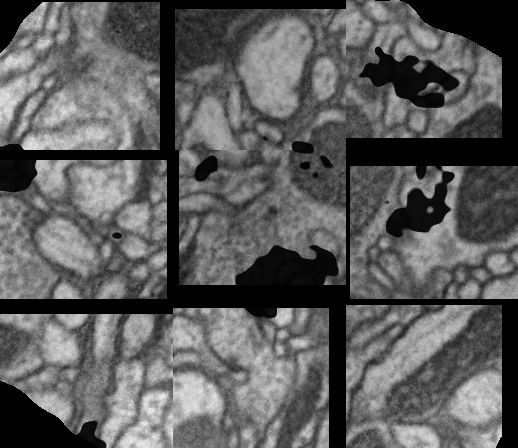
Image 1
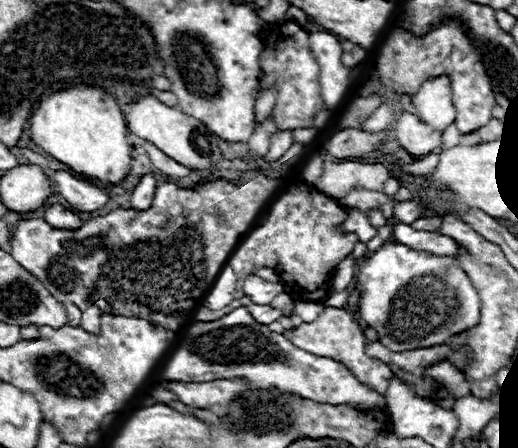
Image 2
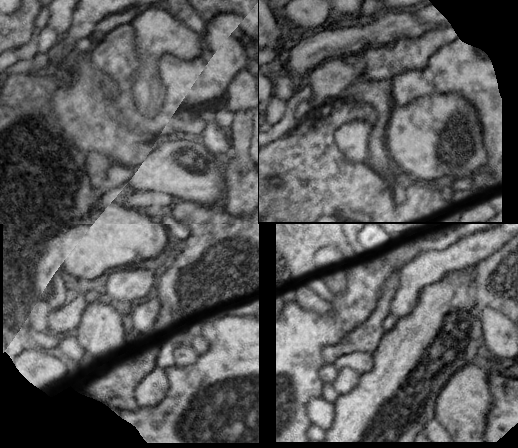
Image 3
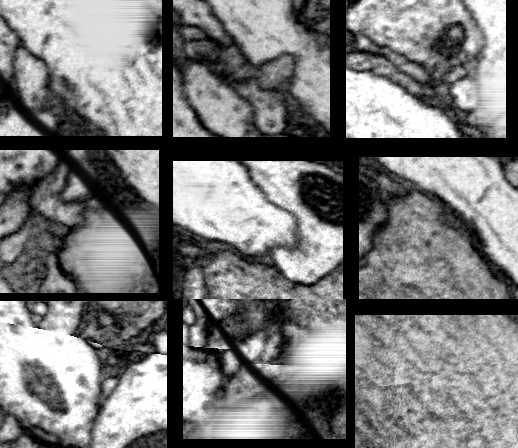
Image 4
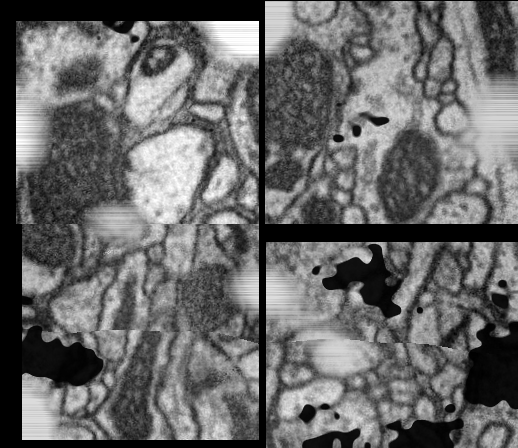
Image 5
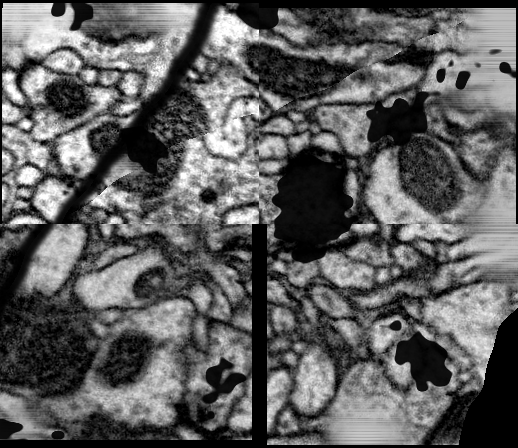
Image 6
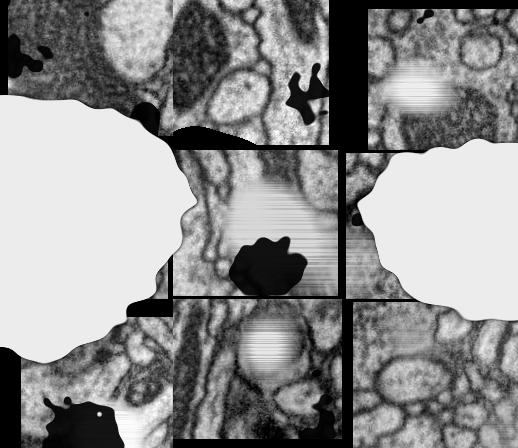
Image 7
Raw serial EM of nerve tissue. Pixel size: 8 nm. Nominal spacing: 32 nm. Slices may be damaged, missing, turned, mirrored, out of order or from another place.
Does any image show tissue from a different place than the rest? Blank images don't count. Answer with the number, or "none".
4

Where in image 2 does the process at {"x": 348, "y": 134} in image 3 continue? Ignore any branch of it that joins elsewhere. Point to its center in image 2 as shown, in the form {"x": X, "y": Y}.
{"x": 357, "y": 222}

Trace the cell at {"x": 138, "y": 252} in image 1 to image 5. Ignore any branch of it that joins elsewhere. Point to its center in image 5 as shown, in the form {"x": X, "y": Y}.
{"x": 400, "y": 391}

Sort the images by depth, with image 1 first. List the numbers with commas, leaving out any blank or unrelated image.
1, 3, 7, 5, 6, 2

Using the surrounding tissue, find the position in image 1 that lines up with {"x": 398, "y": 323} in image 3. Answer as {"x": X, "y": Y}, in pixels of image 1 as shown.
{"x": 398, "y": 338}

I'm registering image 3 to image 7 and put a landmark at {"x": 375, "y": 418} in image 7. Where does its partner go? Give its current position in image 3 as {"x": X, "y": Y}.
{"x": 180, "y": 35}

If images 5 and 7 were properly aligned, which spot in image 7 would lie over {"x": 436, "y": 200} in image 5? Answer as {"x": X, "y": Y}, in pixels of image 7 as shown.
{"x": 220, "y": 80}

